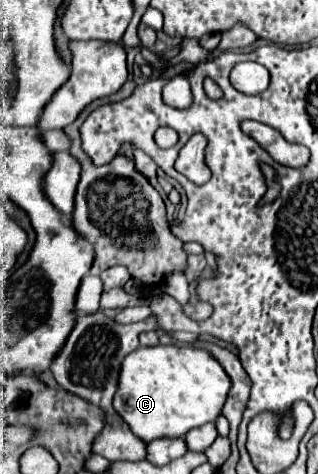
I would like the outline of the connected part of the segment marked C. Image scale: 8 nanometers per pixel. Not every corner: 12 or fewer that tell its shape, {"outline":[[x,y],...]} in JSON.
{"outline":[[197,347],[125,357],[113,407],[145,443],[221,415],[231,379]]}

